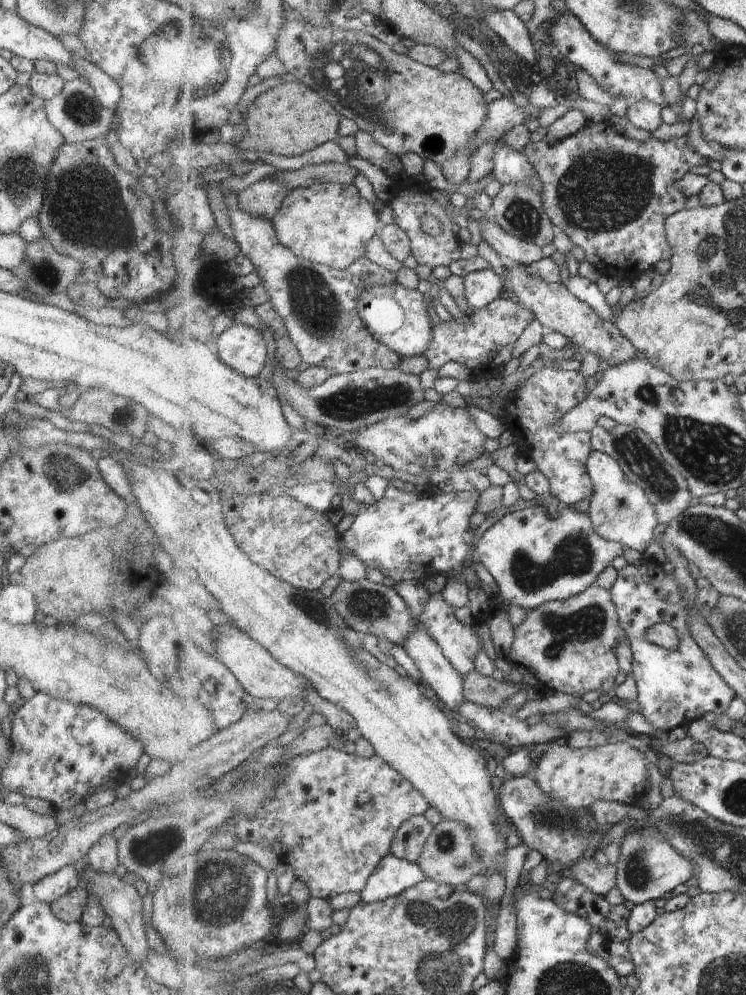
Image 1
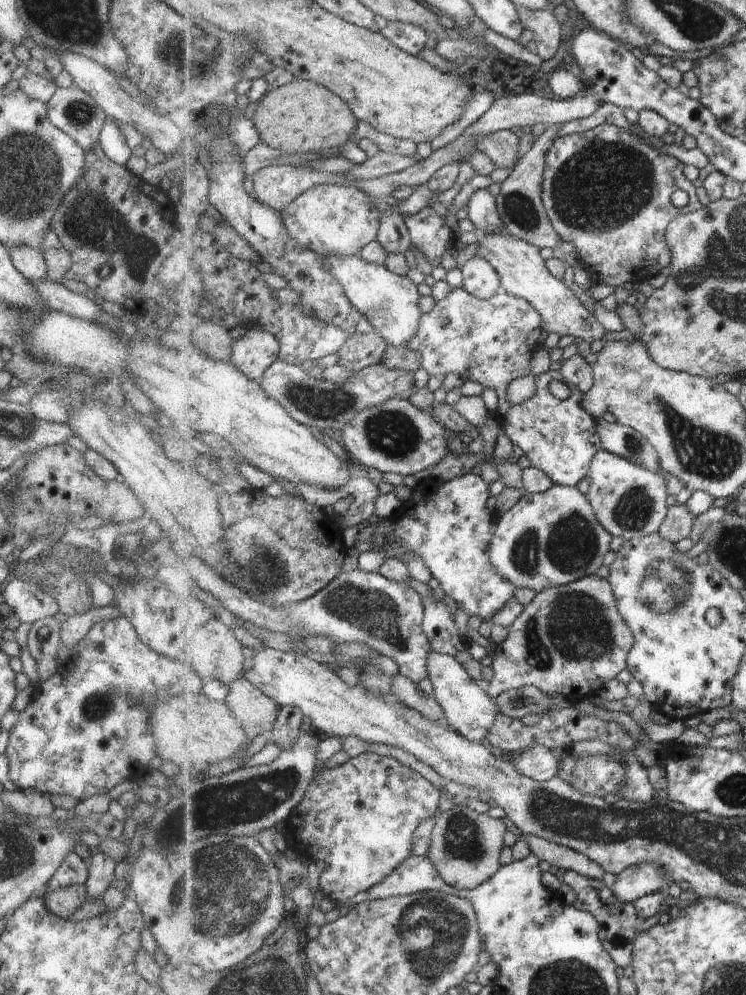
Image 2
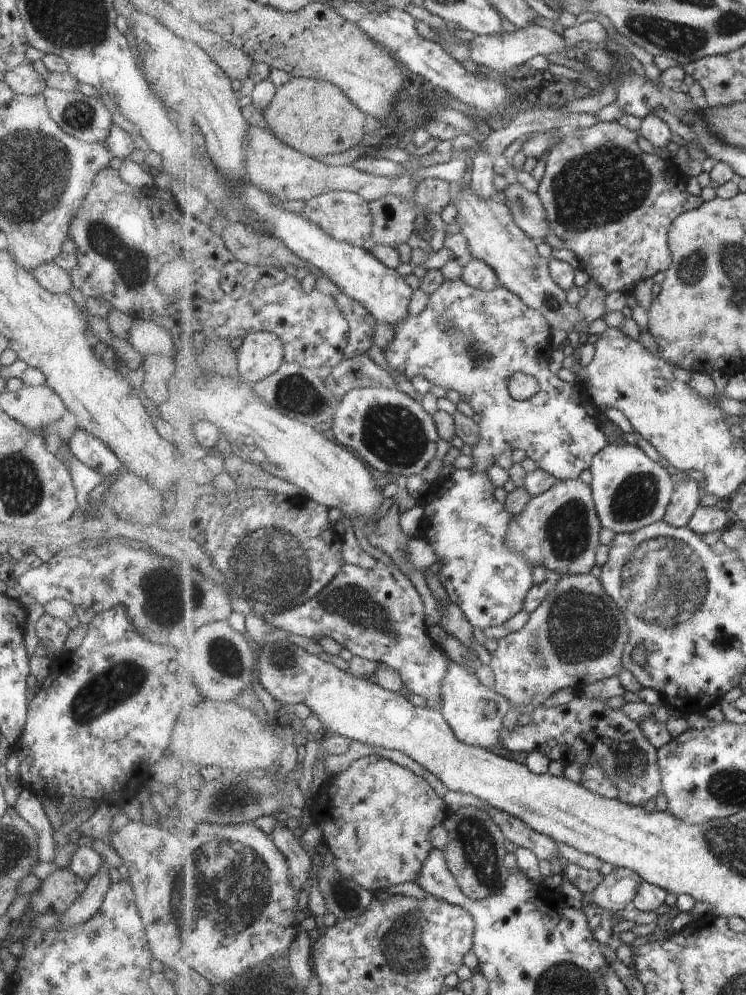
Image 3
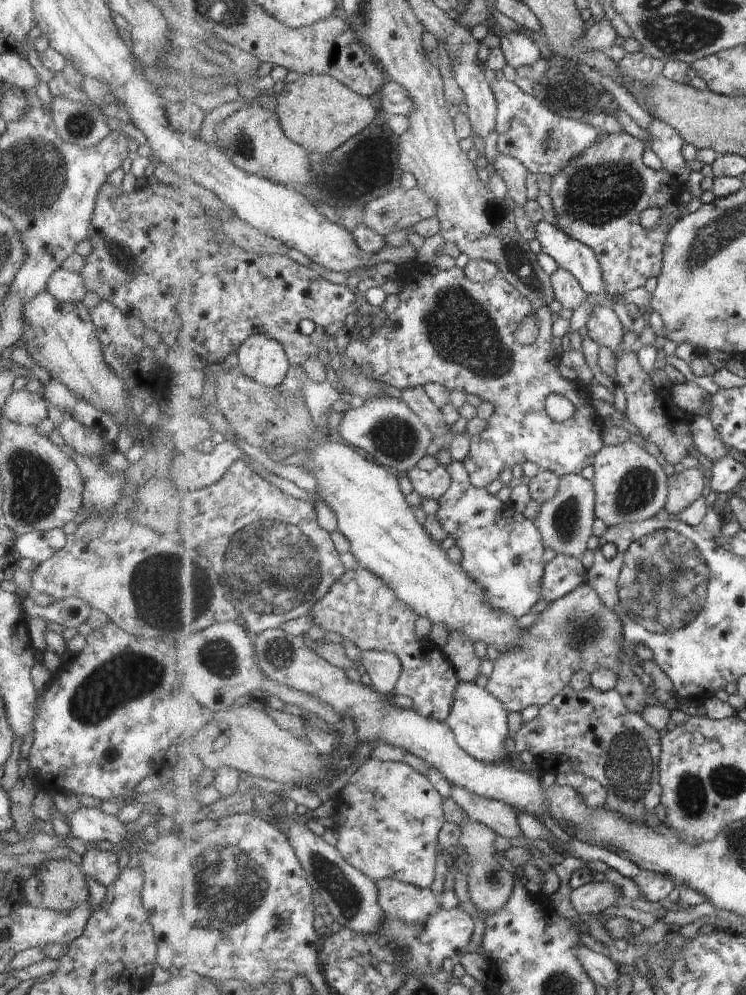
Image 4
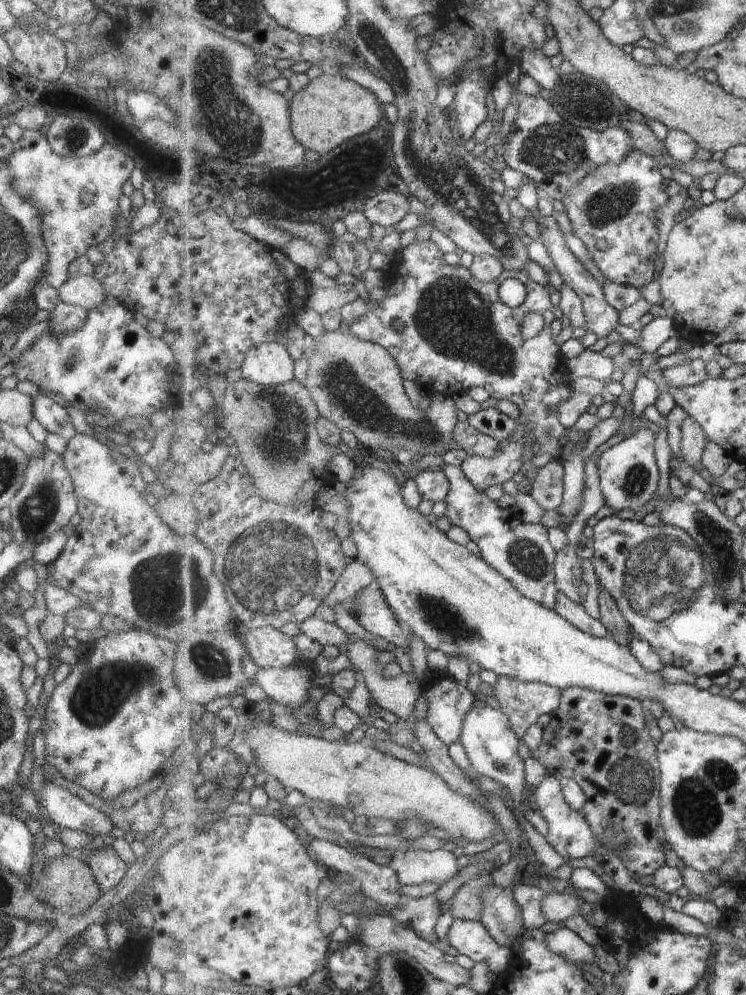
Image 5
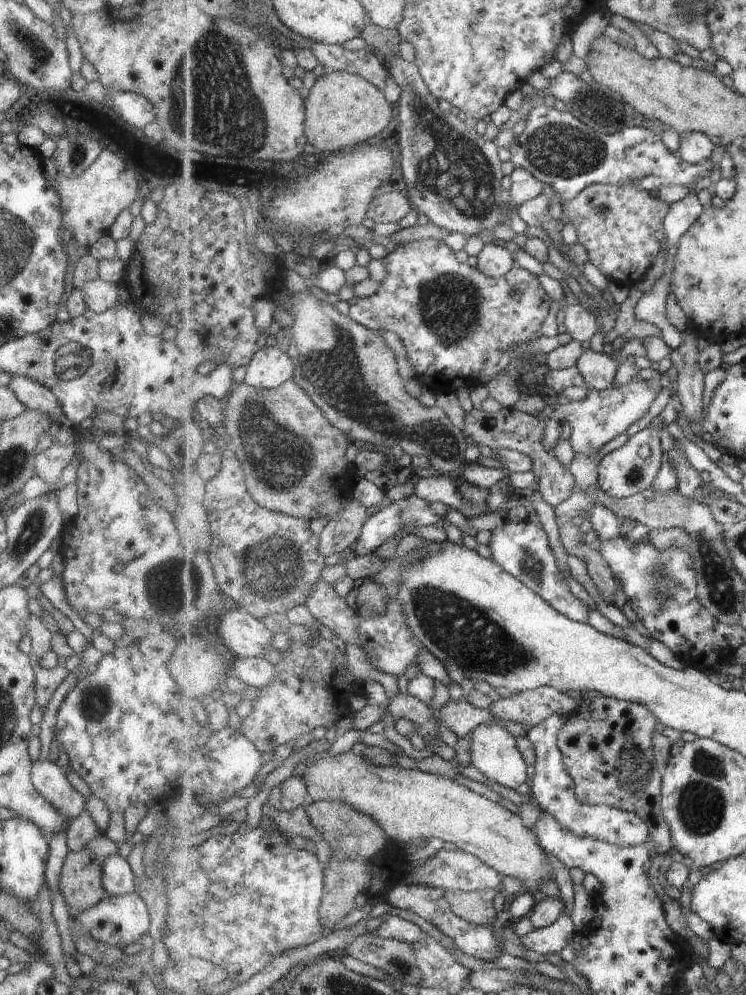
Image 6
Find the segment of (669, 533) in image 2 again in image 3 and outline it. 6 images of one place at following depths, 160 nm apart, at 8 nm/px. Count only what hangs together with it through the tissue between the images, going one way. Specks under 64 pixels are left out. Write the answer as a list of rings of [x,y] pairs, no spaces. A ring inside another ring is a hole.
[[[692,477],[681,480],[677,479],[673,498],[665,510],[663,522],[675,528],[687,527],[695,512],[700,507],[699,484]]]

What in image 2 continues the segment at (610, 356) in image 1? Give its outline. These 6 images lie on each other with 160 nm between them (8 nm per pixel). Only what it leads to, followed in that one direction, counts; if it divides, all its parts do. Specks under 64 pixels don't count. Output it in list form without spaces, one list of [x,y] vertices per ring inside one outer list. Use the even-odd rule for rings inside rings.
[[[511,232],[498,233],[497,235],[480,236],[482,239],[481,246],[477,250],[477,254],[486,258],[499,273],[502,280],[503,291],[510,295],[515,295],[519,298],[524,298],[529,304],[532,304],[539,311],[543,318],[542,327],[549,333],[555,332],[559,336],[574,336],[576,341],[584,340],[593,344],[595,340],[603,340],[603,336],[607,334],[606,328],[597,320],[590,304],[583,298],[580,292],[576,289],[567,288],[563,280],[558,279],[556,275],[551,274],[551,271],[546,265],[546,261],[541,258],[539,249],[523,239],[517,239],[511,235]]]

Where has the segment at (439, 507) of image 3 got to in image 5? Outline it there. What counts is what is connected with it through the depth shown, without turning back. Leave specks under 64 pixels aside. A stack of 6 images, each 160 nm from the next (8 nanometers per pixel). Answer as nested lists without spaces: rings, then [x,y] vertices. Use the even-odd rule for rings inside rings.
[[[444,465],[442,471],[451,485],[444,499],[450,522],[468,533],[470,540],[477,544],[480,556],[508,578],[522,595],[546,609],[554,610],[560,594],[555,586],[555,554],[558,550],[549,542],[548,527],[543,523],[525,522],[515,505],[501,508],[486,491],[473,486],[460,466]]]

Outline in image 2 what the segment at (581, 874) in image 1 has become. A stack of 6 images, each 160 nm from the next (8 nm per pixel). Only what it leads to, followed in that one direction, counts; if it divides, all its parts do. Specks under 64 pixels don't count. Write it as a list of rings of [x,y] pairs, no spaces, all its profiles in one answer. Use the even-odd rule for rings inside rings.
[[[520,834],[518,838],[527,842],[531,852],[536,854],[540,860],[545,860],[564,872],[575,871],[584,877],[598,881],[603,880],[605,876],[606,870],[598,862],[576,850],[535,835],[522,836]]]

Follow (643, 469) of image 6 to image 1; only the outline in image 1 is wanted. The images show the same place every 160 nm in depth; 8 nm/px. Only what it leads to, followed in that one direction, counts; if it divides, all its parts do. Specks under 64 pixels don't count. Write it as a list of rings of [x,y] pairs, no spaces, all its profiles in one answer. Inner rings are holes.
[[[594,451],[588,460],[588,472],[593,483],[593,498],[591,498],[588,514],[597,534],[612,542],[619,542],[641,554],[654,542],[655,528],[659,522],[657,510],[651,504],[649,496],[639,484],[631,482],[623,472],[620,463],[615,458],[601,451]]]

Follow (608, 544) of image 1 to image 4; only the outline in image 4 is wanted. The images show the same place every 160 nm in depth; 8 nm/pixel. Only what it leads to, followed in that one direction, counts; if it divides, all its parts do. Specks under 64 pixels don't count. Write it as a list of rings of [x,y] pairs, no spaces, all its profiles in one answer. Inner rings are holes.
[[[571,473],[560,477],[559,490],[549,502],[542,504],[538,517],[533,521],[535,526],[540,530],[544,546],[552,548],[557,554],[565,554],[565,556],[583,560],[585,552],[587,552],[587,542],[593,536],[593,524],[596,518],[596,490],[593,480],[587,480],[580,474]]]

